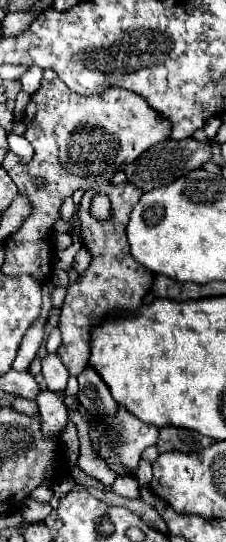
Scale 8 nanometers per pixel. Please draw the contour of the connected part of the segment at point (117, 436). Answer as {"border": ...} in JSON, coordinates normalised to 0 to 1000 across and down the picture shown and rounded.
{"border":[[[544,749],[518,753],[518,760],[500,768],[473,764],[385,764],[376,753],[350,753],[358,768],[376,771],[385,786],[394,786],[394,815],[429,838],[438,849],[456,849],[491,871],[509,871],[518,878],[571,878],[606,875],[606,860],[624,849],[624,834],[650,823],[677,823],[695,815],[695,790],[668,782],[624,779],[615,771],[597,771],[571,756],[553,756]]]}

